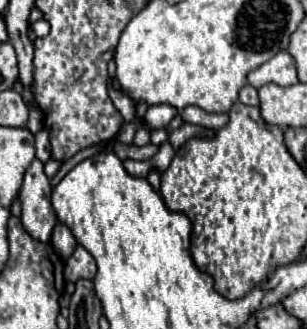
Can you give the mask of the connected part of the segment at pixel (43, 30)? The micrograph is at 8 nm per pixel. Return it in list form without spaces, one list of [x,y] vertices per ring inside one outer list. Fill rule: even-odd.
[[[45,19],[38,20],[31,23],[28,30],[28,36],[33,38],[42,38],[48,35],[50,31],[50,25]]]

